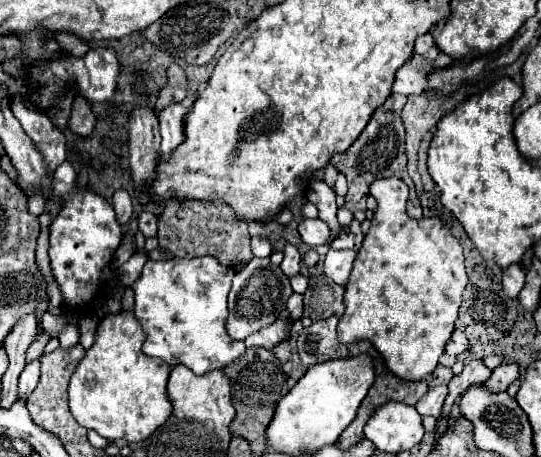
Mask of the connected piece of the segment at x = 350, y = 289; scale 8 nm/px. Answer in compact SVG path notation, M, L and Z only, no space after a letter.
M376 180L370 186L370 194L376 198L378 208L374 212L372 226L364 236L362 248L356 254L350 280L344 286L346 312L338 322L338 336L342 344L370 340L382 354L390 372L396 372L402 380L422 380L438 366L438 358L444 354L444 346L450 340L458 318L462 292L468 282L462 246L440 218L414 220L406 214L408 186L402 180Z

